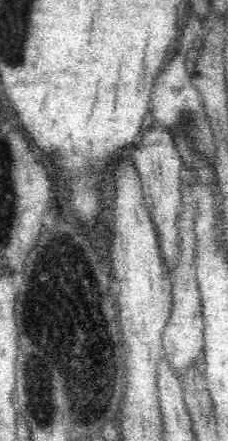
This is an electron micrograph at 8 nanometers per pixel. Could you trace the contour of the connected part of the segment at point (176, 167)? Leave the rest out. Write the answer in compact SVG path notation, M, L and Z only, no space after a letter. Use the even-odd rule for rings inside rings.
M152 123L143 128L138 141L132 147L132 159L136 170L140 174L140 183L143 188L146 207L150 212L150 218L154 222L154 228L158 232L158 244L162 250L162 257L171 268L176 267L178 228L177 219L182 201L182 166L174 137L170 129Z

